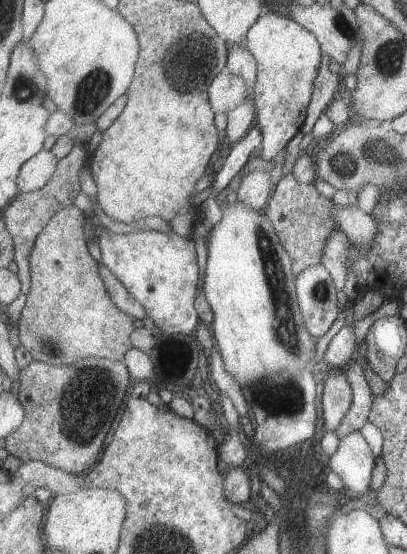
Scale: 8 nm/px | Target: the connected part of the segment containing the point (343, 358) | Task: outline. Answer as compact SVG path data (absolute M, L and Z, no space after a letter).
M354 321L345 324L329 342L324 353L323 368L345 368L356 356L358 339L356 338L356 324Z

